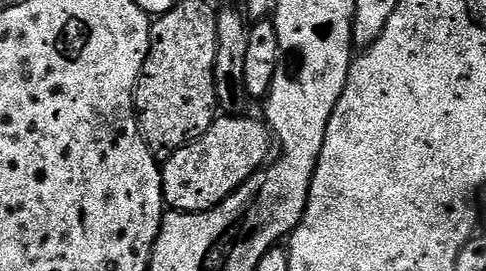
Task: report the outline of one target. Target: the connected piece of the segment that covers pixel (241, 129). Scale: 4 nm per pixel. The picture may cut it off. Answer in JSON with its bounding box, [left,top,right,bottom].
[161,115,272,213]

